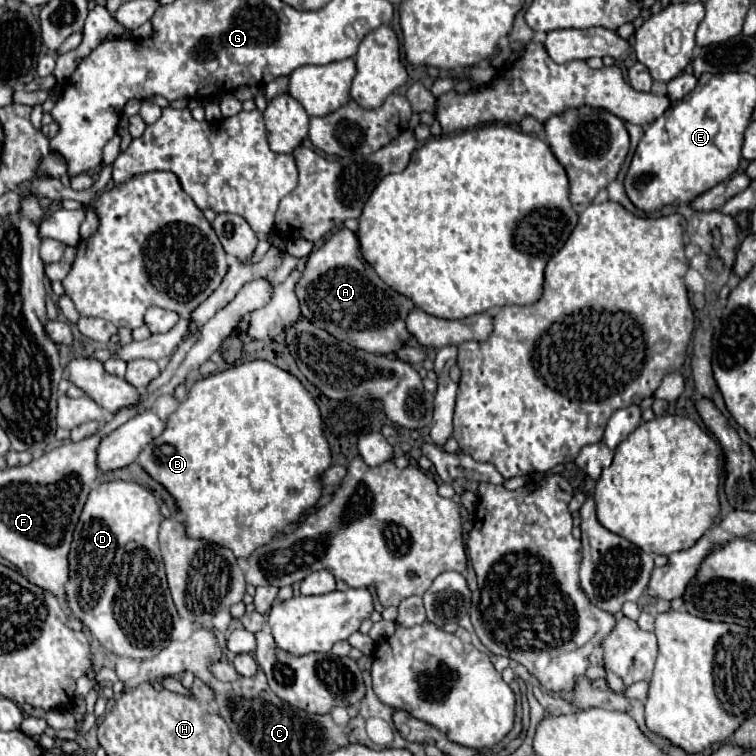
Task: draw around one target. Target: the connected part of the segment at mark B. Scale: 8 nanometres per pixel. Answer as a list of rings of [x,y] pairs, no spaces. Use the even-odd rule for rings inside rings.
[[[249,361],[249,363],[229,367],[223,373],[215,373],[205,379],[199,379],[189,389],[187,399],[183,403],[179,403],[179,407],[173,415],[169,415],[165,431],[159,437],[155,437],[139,453],[137,463],[157,483],[161,483],[171,493],[171,497],[177,503],[179,513],[183,515],[185,535],[189,535],[191,539],[205,539],[209,543],[221,543],[221,547],[229,547],[233,551],[233,555],[237,555],[237,559],[247,559],[257,547],[269,543],[269,539],[273,539],[277,533],[281,533],[289,523],[295,523],[307,507],[317,503],[317,499],[321,497],[321,475],[331,465],[331,451],[323,437],[323,421],[319,415],[319,407],[315,405],[315,401],[307,393],[307,389],[299,383],[299,379],[295,379],[291,373],[271,365],[269,361]]]

